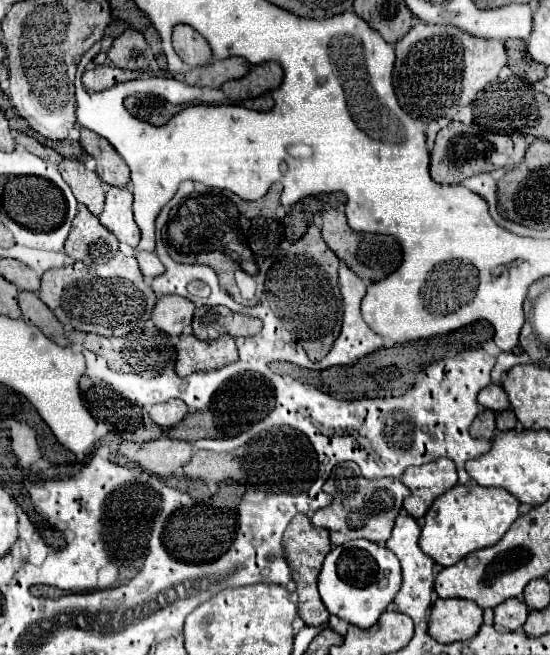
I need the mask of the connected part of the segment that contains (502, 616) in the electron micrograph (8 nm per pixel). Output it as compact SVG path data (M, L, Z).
M509 598L495 608L495 626L501 626L511 632L519 630L525 624L527 614L529 614L529 610L527 610L525 602L521 602L517 598Z

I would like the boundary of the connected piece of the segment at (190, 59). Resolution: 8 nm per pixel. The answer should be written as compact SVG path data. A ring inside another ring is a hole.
M185 24L175 26L175 32L173 32L173 48L175 48L177 56L183 62L187 62L191 68L205 66L213 58L209 42L197 30L193 30L191 26L185 26Z

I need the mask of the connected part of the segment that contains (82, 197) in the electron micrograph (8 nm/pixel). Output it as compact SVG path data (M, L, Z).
M63 160L59 164L59 170L63 180L69 184L71 192L75 194L77 202L85 204L95 216L99 216L103 210L105 190L97 172L87 170L85 164L79 160Z

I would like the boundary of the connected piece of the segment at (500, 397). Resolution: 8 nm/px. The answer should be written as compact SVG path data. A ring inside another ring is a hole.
M487 386L479 392L477 396L477 402L485 408L485 410L491 410L491 412L501 412L501 410L507 410L509 408L509 398L507 394L503 392L501 386Z

